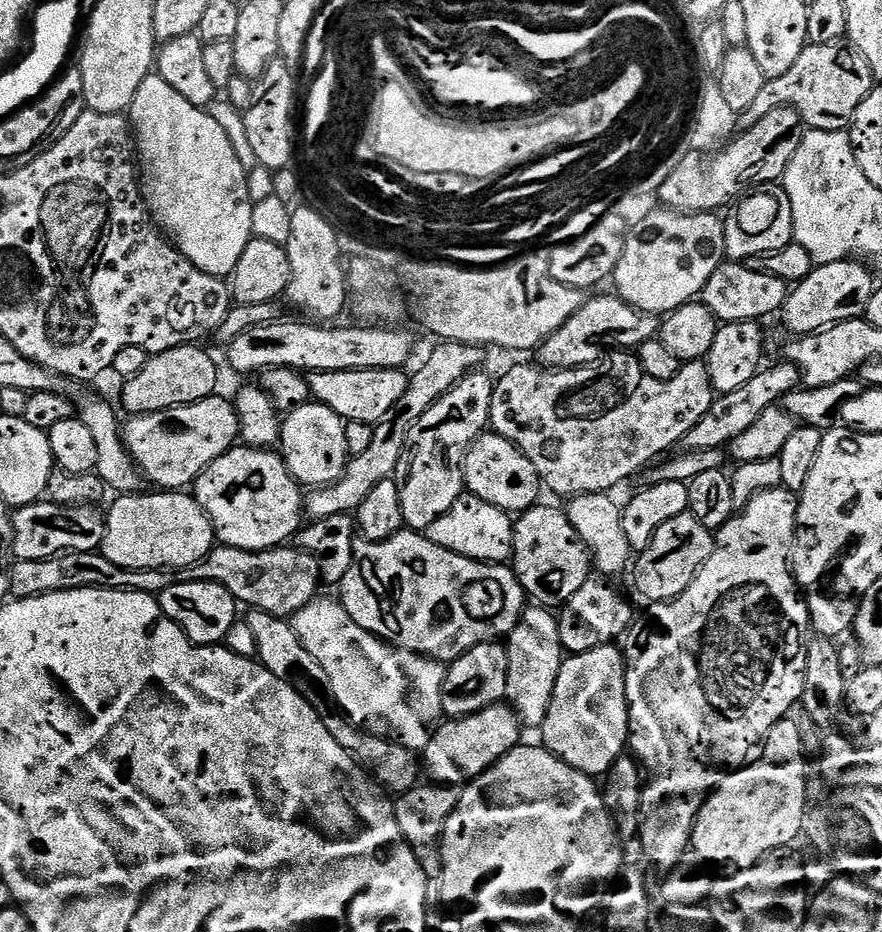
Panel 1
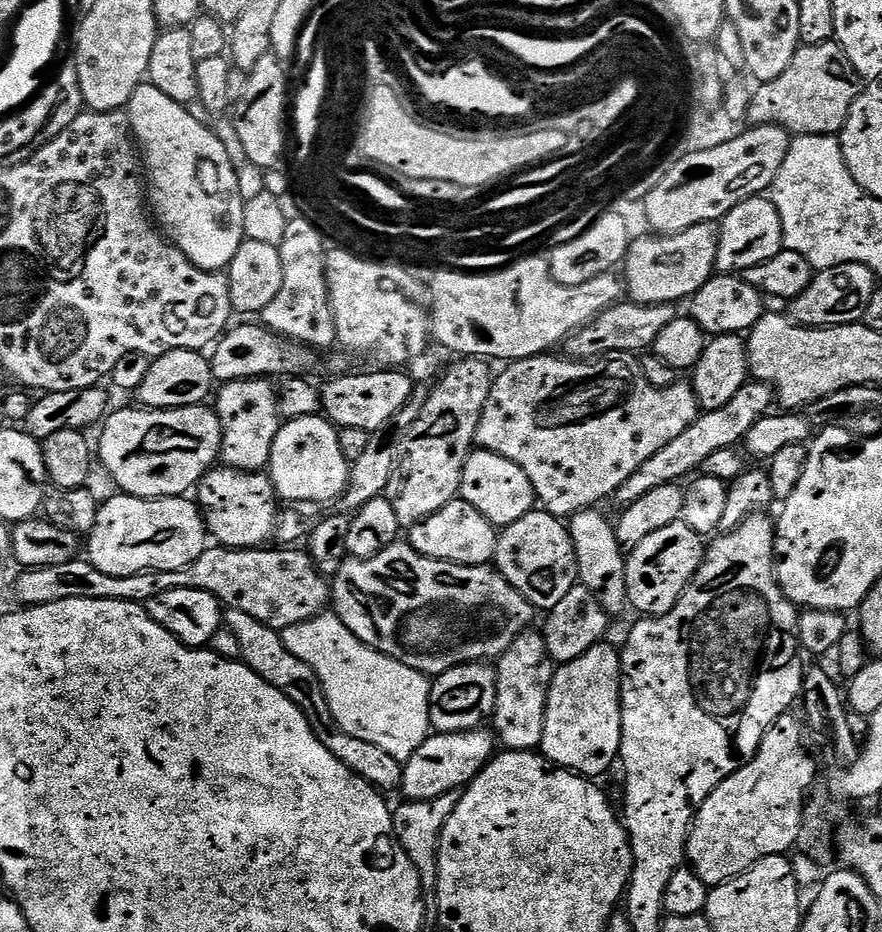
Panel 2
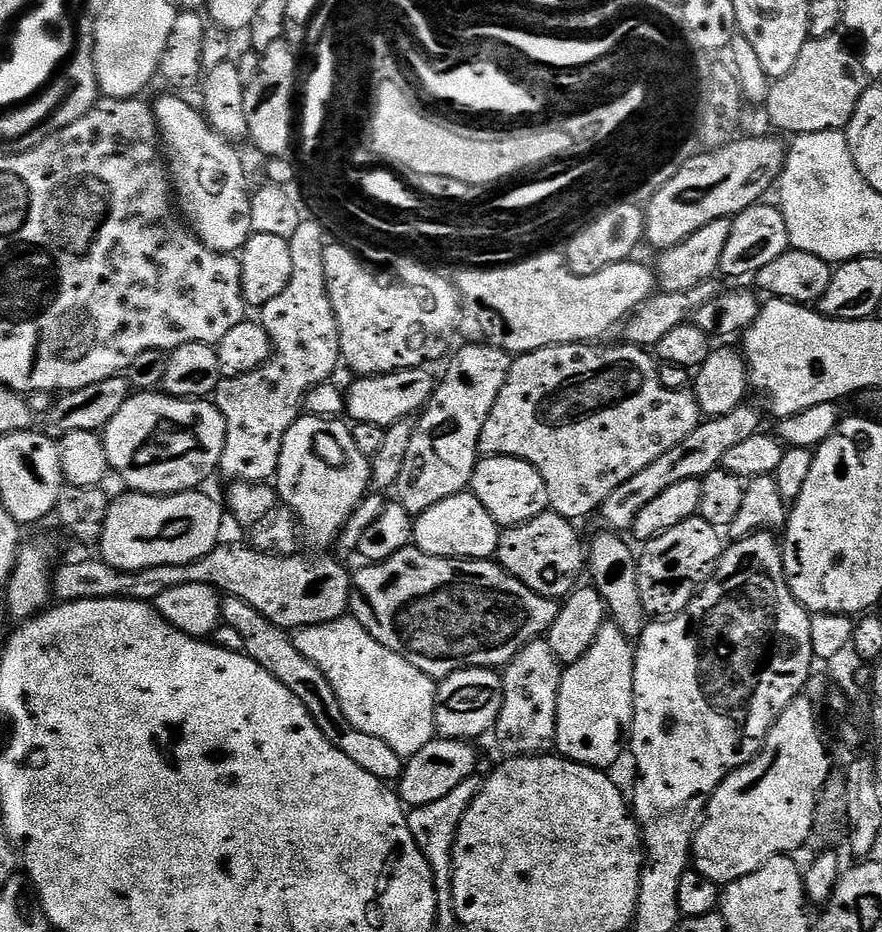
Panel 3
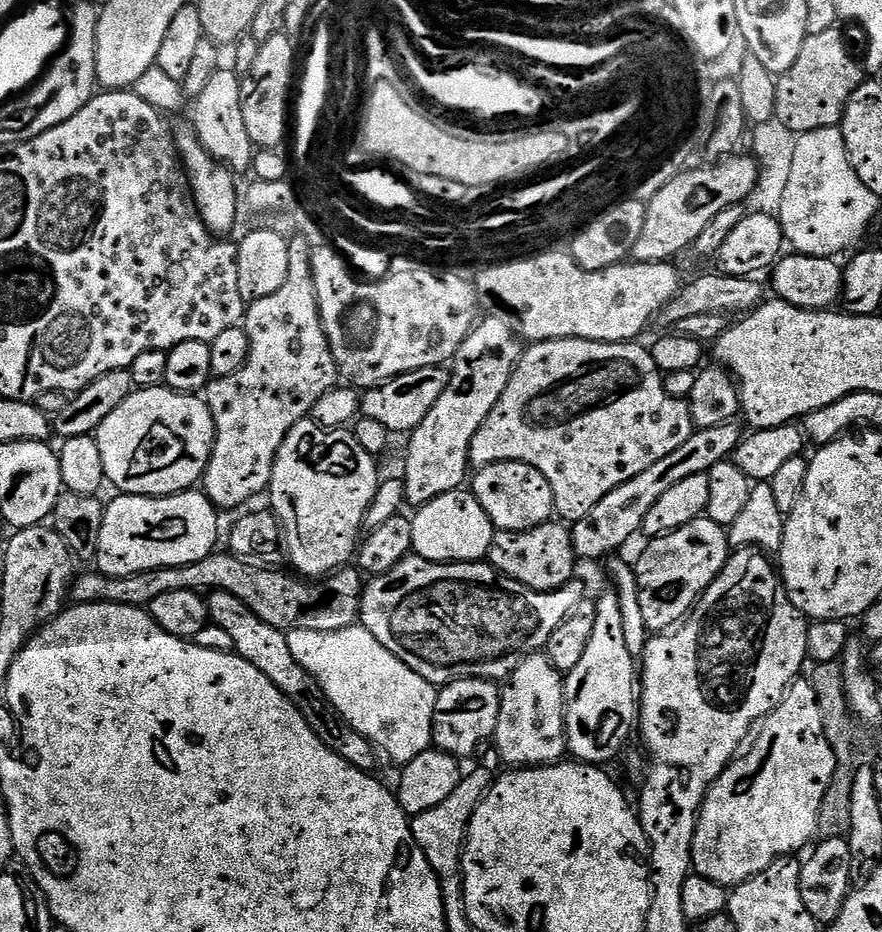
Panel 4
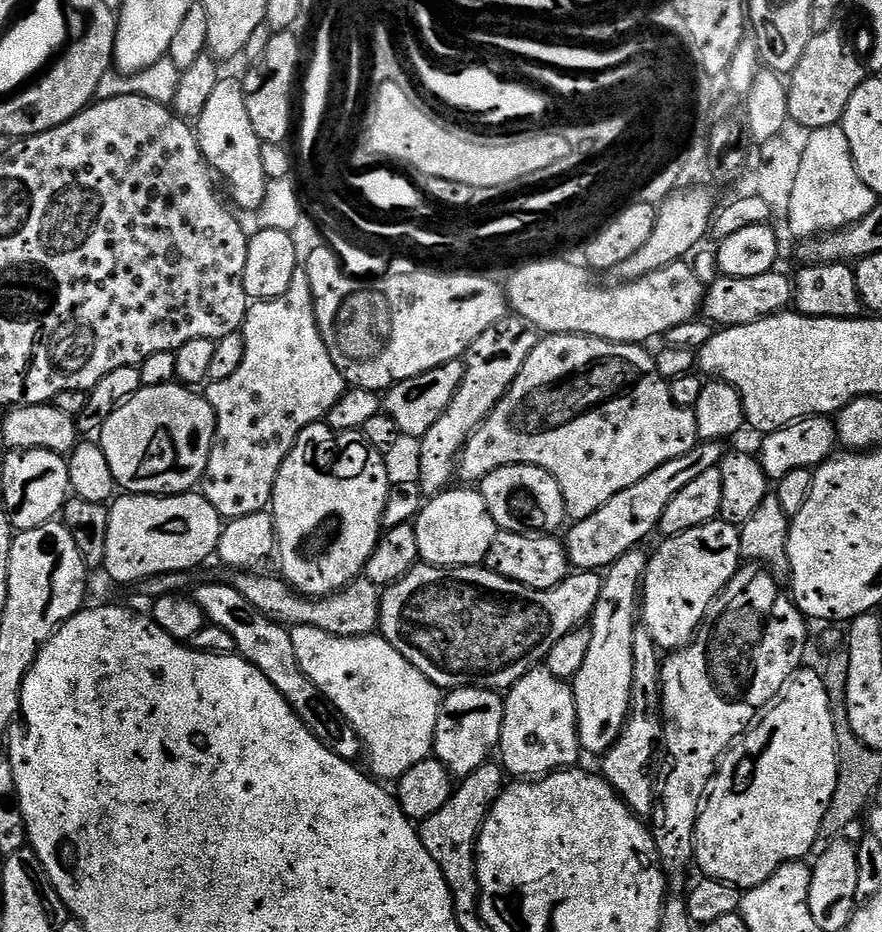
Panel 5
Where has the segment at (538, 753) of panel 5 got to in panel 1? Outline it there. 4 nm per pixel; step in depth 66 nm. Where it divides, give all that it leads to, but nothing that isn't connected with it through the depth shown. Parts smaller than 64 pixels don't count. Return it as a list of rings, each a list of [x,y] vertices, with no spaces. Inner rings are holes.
[[[544,606],[525,607],[514,630],[506,637],[506,647],[507,703],[516,711],[525,729],[539,729],[550,710],[550,698],[554,698],[554,686],[566,659],[564,647],[560,644],[560,622],[557,613]]]

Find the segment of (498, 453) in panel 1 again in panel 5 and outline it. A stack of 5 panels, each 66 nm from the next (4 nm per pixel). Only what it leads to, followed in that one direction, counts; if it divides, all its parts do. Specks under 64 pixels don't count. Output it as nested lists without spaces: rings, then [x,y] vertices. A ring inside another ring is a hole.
[[[507,464],[504,468],[496,468],[485,480],[479,481],[478,491],[483,496],[497,529],[525,534],[556,534],[560,527],[565,527],[562,490],[555,478],[538,466]]]

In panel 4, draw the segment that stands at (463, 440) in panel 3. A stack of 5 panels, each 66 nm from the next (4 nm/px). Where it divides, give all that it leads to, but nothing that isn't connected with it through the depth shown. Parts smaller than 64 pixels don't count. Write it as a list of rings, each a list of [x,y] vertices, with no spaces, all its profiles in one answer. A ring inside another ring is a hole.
[[[481,319],[469,332],[450,361],[450,377],[442,398],[438,398],[434,410],[407,437],[404,496],[413,509],[434,502],[442,494],[463,489],[469,479],[468,455],[474,434],[478,434],[482,422],[486,422],[490,410],[502,398],[502,390],[506,390],[522,355],[522,344],[514,335],[513,325],[504,320]]]

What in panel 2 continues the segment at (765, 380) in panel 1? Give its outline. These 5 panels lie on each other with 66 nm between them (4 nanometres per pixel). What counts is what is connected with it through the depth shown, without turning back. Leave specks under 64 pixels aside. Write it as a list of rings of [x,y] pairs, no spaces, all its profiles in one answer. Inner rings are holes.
[[[752,378],[742,386],[742,390],[738,390],[738,394],[734,394],[734,398],[730,398],[730,402],[726,402],[726,406],[718,406],[718,410],[709,412],[701,411],[696,421],[686,430],[682,430],[682,434],[674,438],[674,442],[662,446],[662,450],[658,450],[654,458],[646,458],[646,462],[642,462],[642,466],[638,466],[638,470],[630,474],[630,478],[626,478],[618,493],[621,505],[638,502],[638,498],[642,498],[642,494],[650,494],[654,486],[683,481],[683,476],[691,477],[697,470],[703,469],[706,458],[714,458],[718,450],[737,447],[746,440],[755,423],[773,411],[772,403],[775,405],[777,400],[777,389],[771,383]]]

